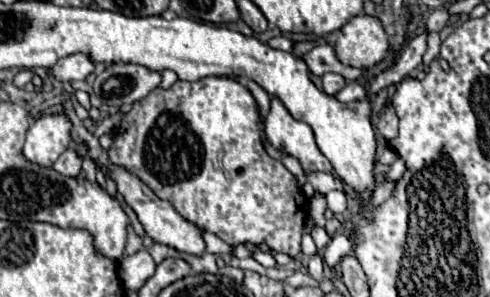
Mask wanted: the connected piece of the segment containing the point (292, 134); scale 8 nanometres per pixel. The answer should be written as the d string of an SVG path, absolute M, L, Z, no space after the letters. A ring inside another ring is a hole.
M276 97L272 99L270 113L264 121L264 131L266 131L266 139L276 149L298 157L306 173L332 171L330 161L320 153L320 149L314 143L312 129L306 123L296 121Z

